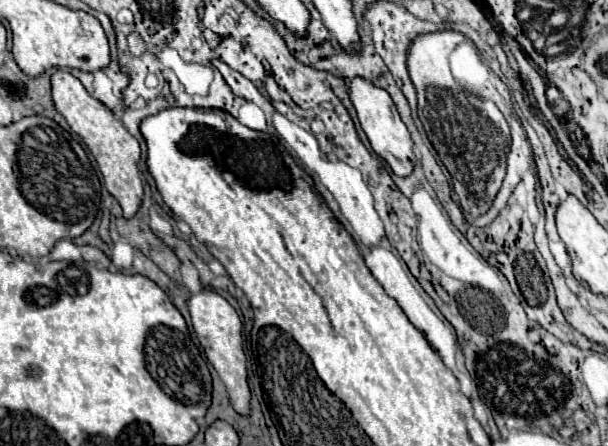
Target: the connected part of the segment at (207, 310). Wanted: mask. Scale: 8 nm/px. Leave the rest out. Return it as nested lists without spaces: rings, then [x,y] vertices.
[[[203,291],[197,295],[191,295],[189,299],[189,313],[193,319],[193,329],[199,337],[201,347],[205,349],[205,355],[209,363],[219,373],[221,381],[225,383],[229,391],[231,405],[237,413],[249,415],[251,413],[251,391],[247,383],[247,361],[243,353],[243,339],[241,339],[241,319],[237,311],[215,291]]]

